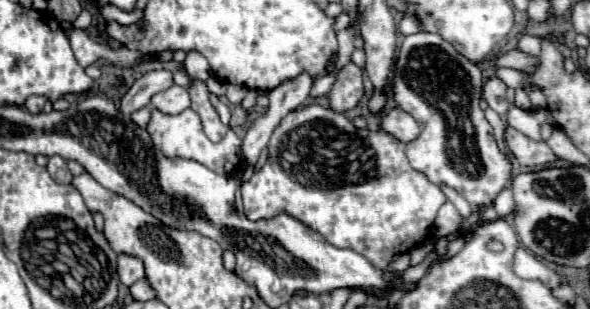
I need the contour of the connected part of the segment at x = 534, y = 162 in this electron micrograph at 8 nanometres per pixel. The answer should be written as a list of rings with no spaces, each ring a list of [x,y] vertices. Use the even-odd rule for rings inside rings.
[[[515,128],[505,130],[505,142],[507,142],[509,152],[517,158],[521,166],[543,166],[543,164],[557,160],[557,156],[545,142],[535,142],[523,136]]]

